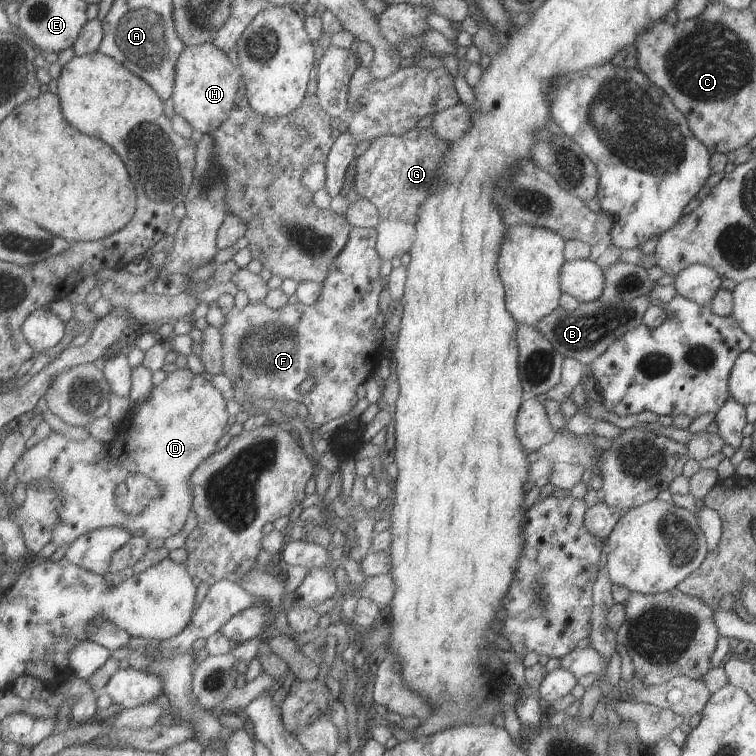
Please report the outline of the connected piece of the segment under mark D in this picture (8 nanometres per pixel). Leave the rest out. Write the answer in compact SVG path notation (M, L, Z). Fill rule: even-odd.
M186 366L167 374L163 382L154 386L152 395L147 400L132 407L132 415L121 427L116 428L117 433L112 441L101 442L90 434L83 440L70 440L67 436L53 431L25 451L17 461L15 474L26 489L37 479L50 478L56 487L63 487L68 492L61 522L57 524L54 532L53 542L57 547L63 544L70 546L85 533L105 527L127 529L133 537L145 537L148 541L153 538L167 540L185 528L185 522L192 510L192 474L217 451L219 440L227 434L229 415L227 399L223 398L221 390ZM133 473L146 474L162 488L161 496L137 516L123 512L114 500L118 484Z

